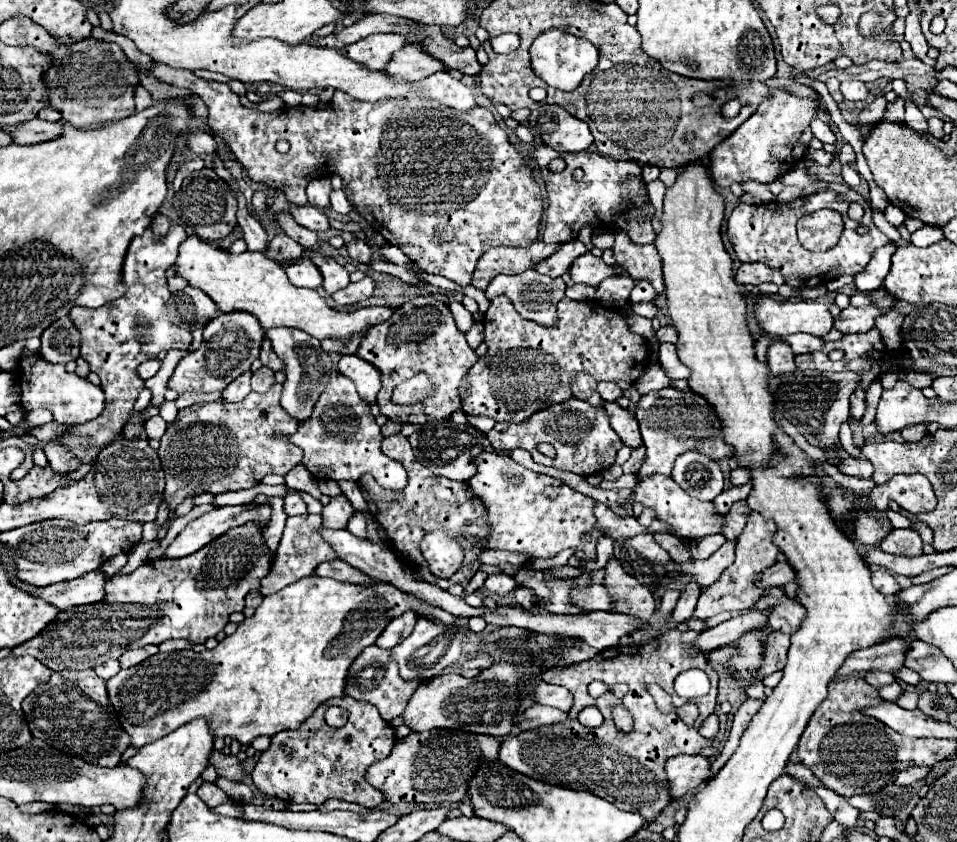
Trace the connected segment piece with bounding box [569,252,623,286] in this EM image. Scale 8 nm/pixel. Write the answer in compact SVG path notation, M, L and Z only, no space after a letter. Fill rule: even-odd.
M591 252L579 256L579 258L573 262L569 274L571 274L573 282L577 282L577 284L587 284L587 286L599 286L605 278L623 276L623 272L617 274L617 270L615 270L613 266L605 264L603 258L593 256Z

